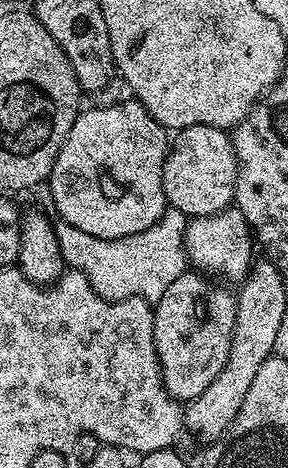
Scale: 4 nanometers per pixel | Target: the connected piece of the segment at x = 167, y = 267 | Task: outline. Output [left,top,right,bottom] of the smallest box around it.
[55,208,187,304]

